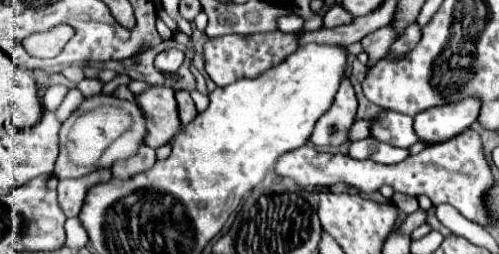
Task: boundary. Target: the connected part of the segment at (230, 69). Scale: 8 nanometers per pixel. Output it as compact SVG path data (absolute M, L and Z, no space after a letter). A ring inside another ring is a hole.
M257 33L250 35L229 34L219 38L210 38L202 47L204 53L204 69L208 77L218 87L225 87L229 84L244 79L244 77L256 77L264 73L266 69L274 67L284 59L284 55L290 55L298 49L298 35L294 33Z

